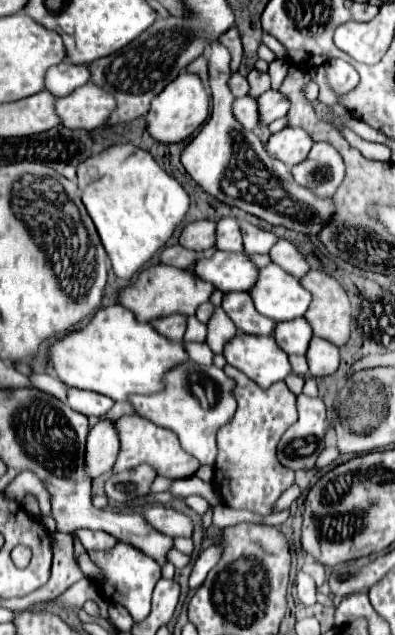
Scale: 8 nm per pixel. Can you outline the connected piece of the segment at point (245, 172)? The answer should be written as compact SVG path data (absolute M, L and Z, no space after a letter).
M214 39L208 51L208 81L212 89L212 113L202 125L200 133L182 151L182 165L190 177L218 201L244 209L250 215L268 221L270 225L282 225L286 229L300 231L316 237L326 221L336 215L336 203L332 199L318 199L308 187L294 183L290 167L268 155L266 145L252 131L246 131L232 115L234 95L228 87L230 75L230 51Z

